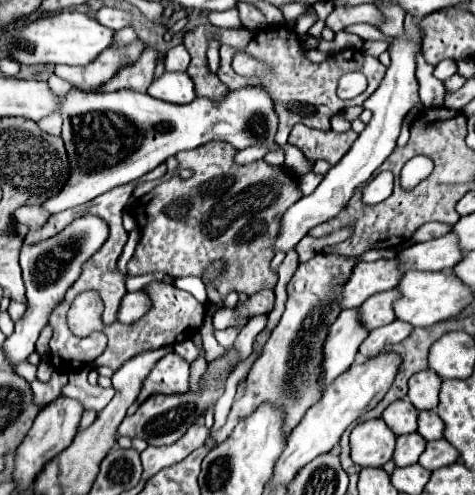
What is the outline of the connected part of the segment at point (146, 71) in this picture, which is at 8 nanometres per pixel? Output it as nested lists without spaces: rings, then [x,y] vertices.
[[[145,46],[141,56],[131,62],[129,66],[121,68],[111,80],[107,80],[103,86],[97,88],[97,92],[115,92],[119,88],[131,88],[135,92],[147,92],[157,66],[159,52],[153,46]]]

